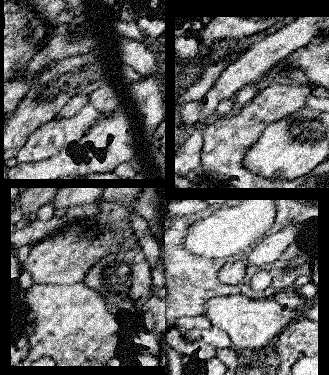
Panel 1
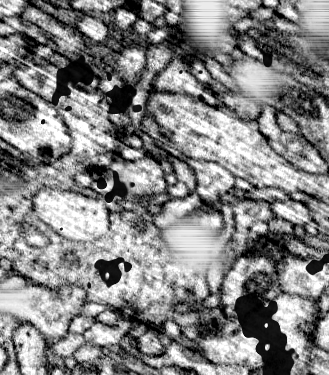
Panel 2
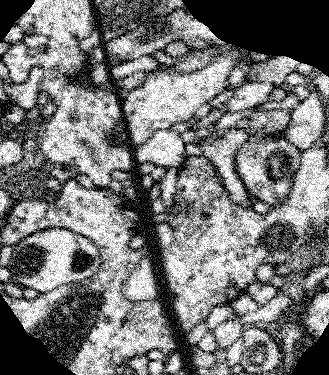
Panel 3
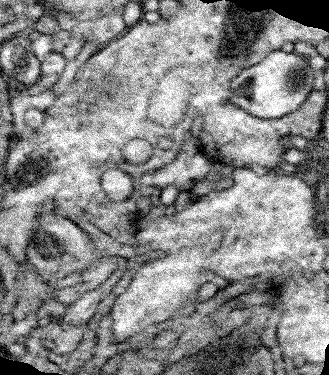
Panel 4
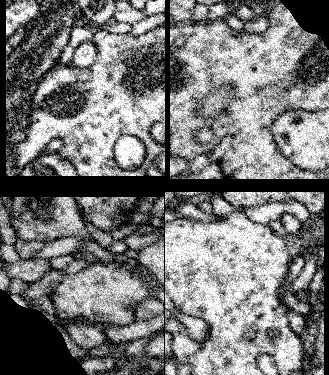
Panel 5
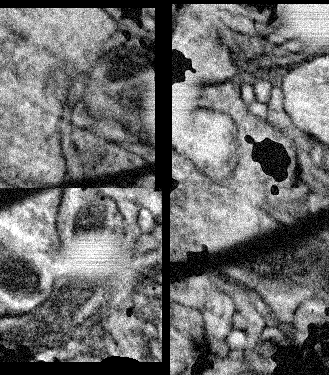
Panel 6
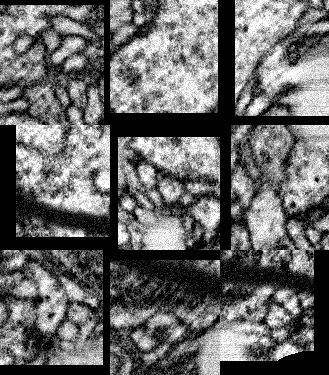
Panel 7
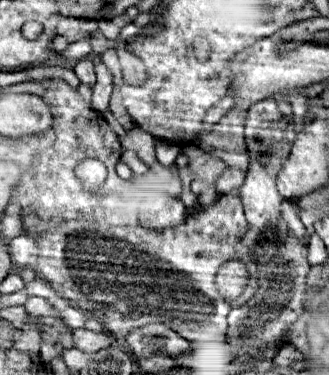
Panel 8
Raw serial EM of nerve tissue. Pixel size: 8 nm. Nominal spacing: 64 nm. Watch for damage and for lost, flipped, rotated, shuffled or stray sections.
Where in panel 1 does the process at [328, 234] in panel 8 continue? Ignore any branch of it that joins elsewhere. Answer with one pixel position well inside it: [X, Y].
[84, 193]

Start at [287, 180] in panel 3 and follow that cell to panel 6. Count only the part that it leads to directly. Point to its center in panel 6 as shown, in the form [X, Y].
[91, 221]

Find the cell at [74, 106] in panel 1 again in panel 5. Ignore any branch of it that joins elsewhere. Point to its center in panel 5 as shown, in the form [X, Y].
[89, 336]

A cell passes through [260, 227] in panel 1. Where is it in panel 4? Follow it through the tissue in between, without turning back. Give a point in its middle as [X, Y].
[171, 94]

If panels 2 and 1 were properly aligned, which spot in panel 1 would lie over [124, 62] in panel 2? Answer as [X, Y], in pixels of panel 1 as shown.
[186, 85]

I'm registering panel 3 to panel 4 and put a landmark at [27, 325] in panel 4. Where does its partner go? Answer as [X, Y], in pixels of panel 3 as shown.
[319, 88]

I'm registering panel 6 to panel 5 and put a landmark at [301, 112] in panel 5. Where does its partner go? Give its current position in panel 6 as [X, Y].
[200, 171]

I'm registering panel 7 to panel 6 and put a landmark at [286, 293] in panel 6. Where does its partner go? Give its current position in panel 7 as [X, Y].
[129, 313]

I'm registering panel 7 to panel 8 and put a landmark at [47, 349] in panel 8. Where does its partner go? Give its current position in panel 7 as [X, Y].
[43, 321]

